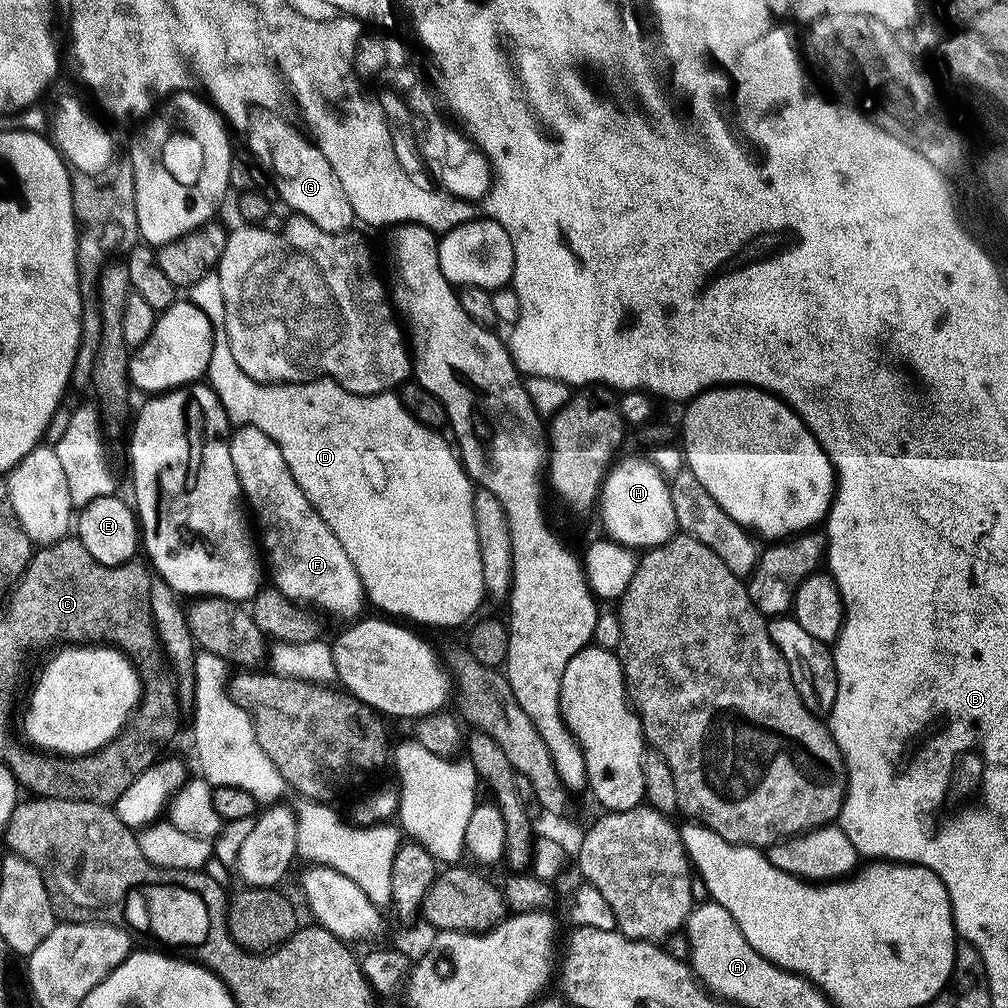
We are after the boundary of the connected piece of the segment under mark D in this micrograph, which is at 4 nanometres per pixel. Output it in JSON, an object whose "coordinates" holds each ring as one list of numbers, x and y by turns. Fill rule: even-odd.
{"coordinates":[[223,334,215,337,206,380,220,399,220,405,224,407,224,413,228,415,228,419,233,425,262,430,262,434,269,436,280,447,286,458,286,466,290,466,290,474,294,474,298,486,302,486,306,498,310,498,314,510,318,510,318,514,324,519,326,526,330,526,330,530,334,530,334,534,338,538,338,542,342,542,346,554,350,554,350,562,354,562,354,570,358,570,369,601,392,600,393,610,405,612,413,620,413,622,411,621,413,625,464,623,467,625,473,619,471,616,483,606,484,602,486,603,482,556,479,554,478,530,475,529,474,498,477,489,474,487,473,478,465,472,463,463,454,451,453,445,451,443,448,445,439,431,432,431,426,425,420,424,415,416,404,408,399,395,355,396,341,384,325,379,312,380,308,384,258,384,234,362,228,338]]}

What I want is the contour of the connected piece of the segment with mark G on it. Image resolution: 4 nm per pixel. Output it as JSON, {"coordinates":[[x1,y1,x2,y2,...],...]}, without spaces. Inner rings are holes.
{"coordinates":[[256,110,251,113,246,129,248,135,248,148,277,176,284,180,280,184,280,196,288,208,293,208,297,217,310,221,318,230,326,230,335,236,343,236,353,231,352,224,357,223,354,210,334,174,330,162,326,162,320,148,299,127,295,128,288,120,280,117,281,113,276,110]]}

